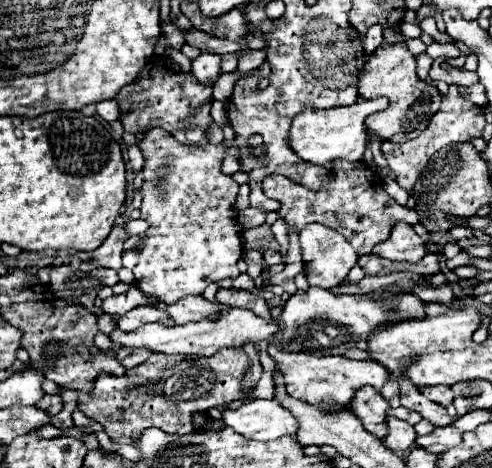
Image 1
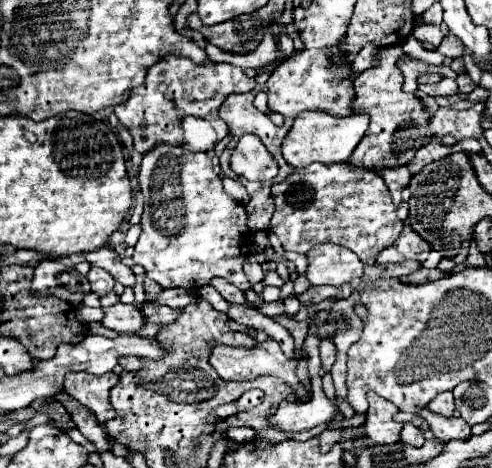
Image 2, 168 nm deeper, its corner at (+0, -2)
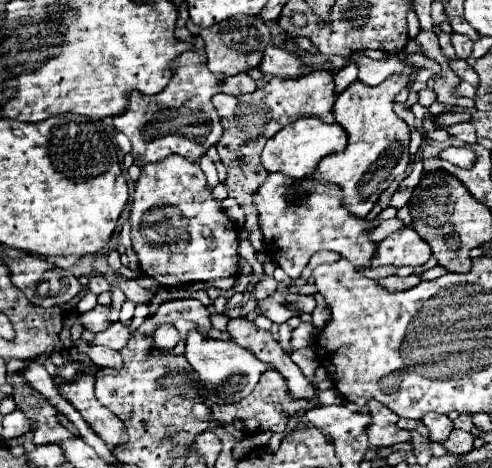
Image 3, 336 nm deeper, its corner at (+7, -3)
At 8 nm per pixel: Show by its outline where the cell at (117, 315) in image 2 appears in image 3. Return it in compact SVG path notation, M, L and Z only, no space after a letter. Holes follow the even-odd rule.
M97 305L95 309L91 309L91 311L87 311L87 313L81 313L79 323L81 323L85 329L89 329L89 331L99 333L99 331L105 331L105 329L109 327L109 323L107 323L107 319L105 319L107 315L109 315L109 307Z

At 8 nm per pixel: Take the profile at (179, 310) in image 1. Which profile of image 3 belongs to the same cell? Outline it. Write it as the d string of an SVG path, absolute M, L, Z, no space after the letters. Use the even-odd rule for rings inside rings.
M113 323L109 329L97 333L95 339L89 341L89 345L107 345L115 351L121 351L125 347L125 343L129 341L129 337L131 337L129 327L125 327L123 323Z

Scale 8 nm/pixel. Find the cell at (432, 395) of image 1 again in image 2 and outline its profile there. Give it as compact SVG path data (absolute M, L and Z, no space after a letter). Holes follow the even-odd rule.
M440 392L430 404L428 408L436 414L442 414L442 416L452 416L454 414L454 396L452 392Z

